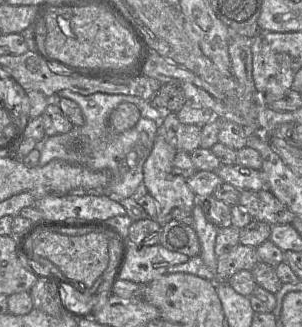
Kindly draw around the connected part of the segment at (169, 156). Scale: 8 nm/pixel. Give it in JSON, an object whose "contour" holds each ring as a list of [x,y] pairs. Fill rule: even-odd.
{"contour":[[[158,127],[153,149],[144,163],[143,186],[167,214],[171,214],[174,208],[192,212],[198,200],[187,179],[173,174],[173,160],[177,152]]]}

